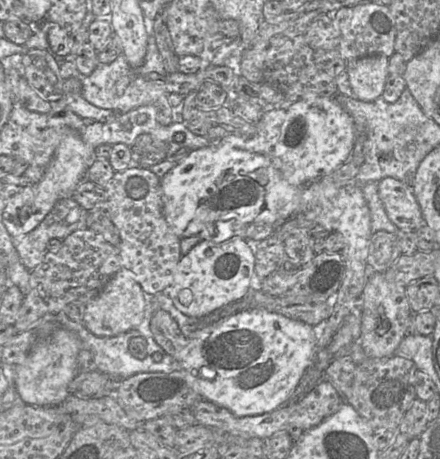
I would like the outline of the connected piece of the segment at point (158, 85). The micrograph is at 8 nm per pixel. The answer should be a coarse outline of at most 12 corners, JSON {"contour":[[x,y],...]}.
{"contour":[[154,35],[144,62],[120,54],[82,77],[82,97],[121,113],[204,82],[168,73]]}

